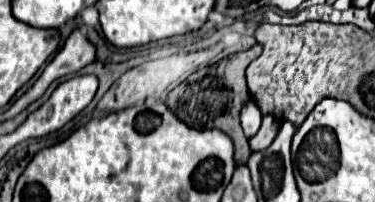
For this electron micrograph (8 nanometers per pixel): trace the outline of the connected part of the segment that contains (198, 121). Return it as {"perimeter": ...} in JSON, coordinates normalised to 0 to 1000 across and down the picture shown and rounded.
{"perimeter":[[[680,223],[659,252],[627,262],[605,292],[595,292],[589,312],[573,312],[552,342],[531,342],[515,371],[504,371],[472,441],[461,441],[451,460],[451,530],[456,550],[493,599],[504,629],[520,639],[589,639],[600,649],[621,708],[627,708],[627,797],[637,817],[659,807],[669,738],[664,738],[664,688],[653,678],[648,639],[643,639],[643,599],[637,599],[637,559],[648,540],[648,520],[664,500],[664,441],[659,441],[659,401],[653,401],[653,342],[659,322],[691,282],[691,262],[701,252],[696,223]]]}

